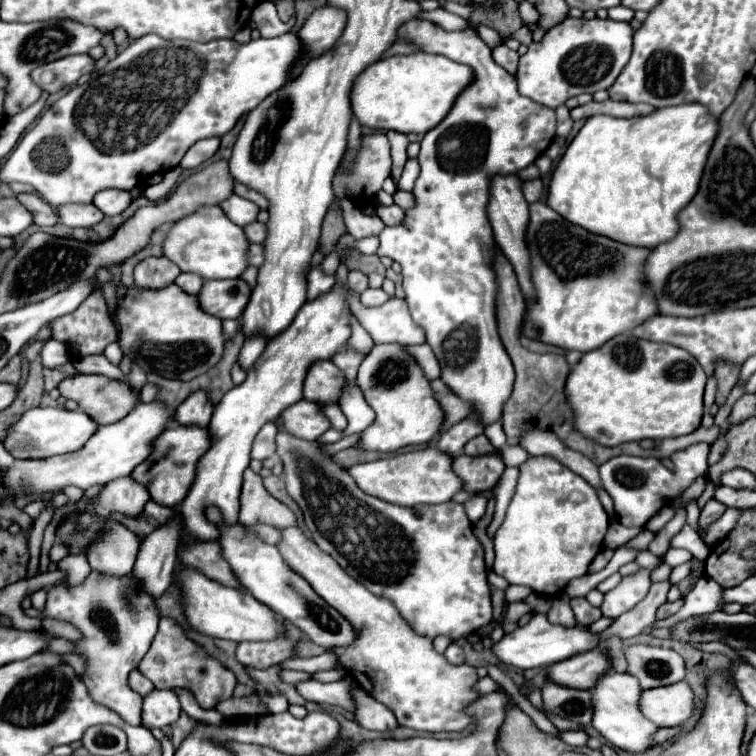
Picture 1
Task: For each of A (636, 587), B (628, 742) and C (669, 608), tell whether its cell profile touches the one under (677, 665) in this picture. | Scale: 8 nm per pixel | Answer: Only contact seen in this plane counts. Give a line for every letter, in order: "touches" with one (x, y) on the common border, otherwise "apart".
A: apart
B: touches (636, 679)
C: apart

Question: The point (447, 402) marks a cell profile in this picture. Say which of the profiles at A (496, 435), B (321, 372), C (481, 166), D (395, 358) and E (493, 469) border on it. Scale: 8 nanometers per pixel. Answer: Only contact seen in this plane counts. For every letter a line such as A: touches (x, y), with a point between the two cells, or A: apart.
A: apart
B: apart
C: touches (456, 393)
D: touches (439, 403)
E: apart

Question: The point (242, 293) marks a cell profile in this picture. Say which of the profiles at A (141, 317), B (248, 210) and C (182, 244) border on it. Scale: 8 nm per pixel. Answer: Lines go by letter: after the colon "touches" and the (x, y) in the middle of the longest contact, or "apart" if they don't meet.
A: touches (207, 311)
B: apart
C: touches (222, 279)

